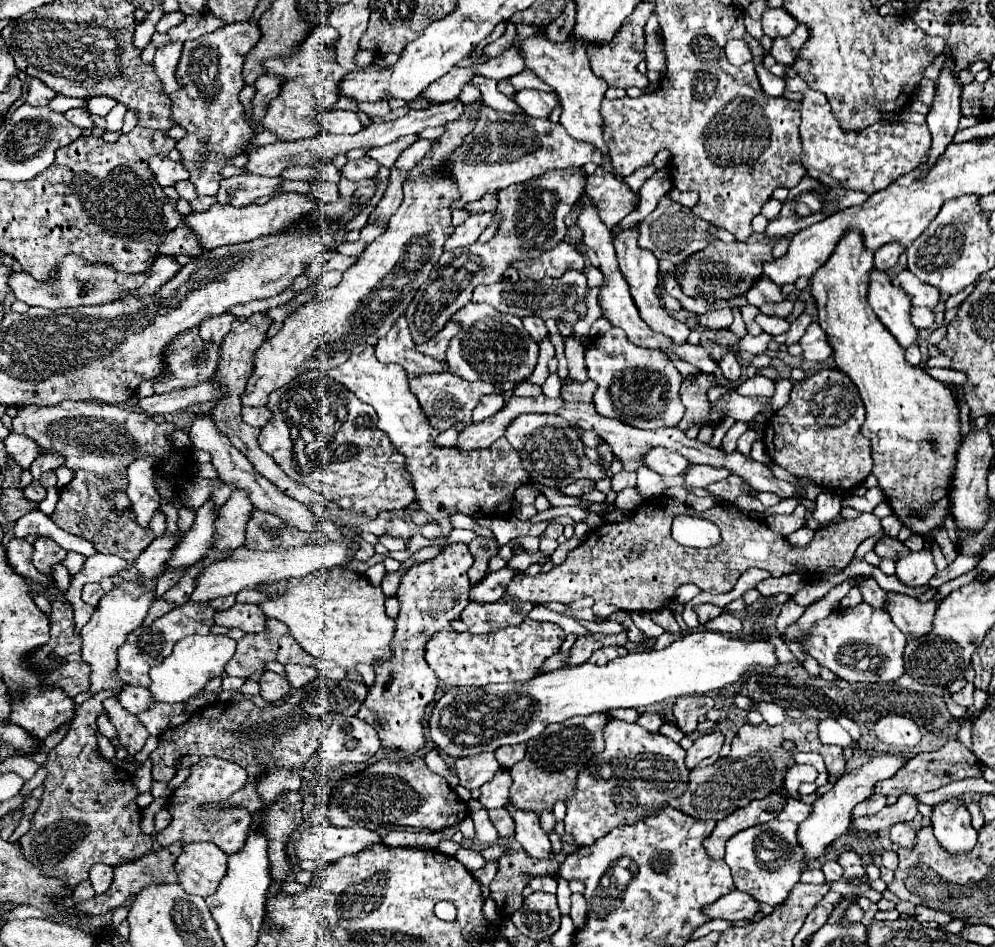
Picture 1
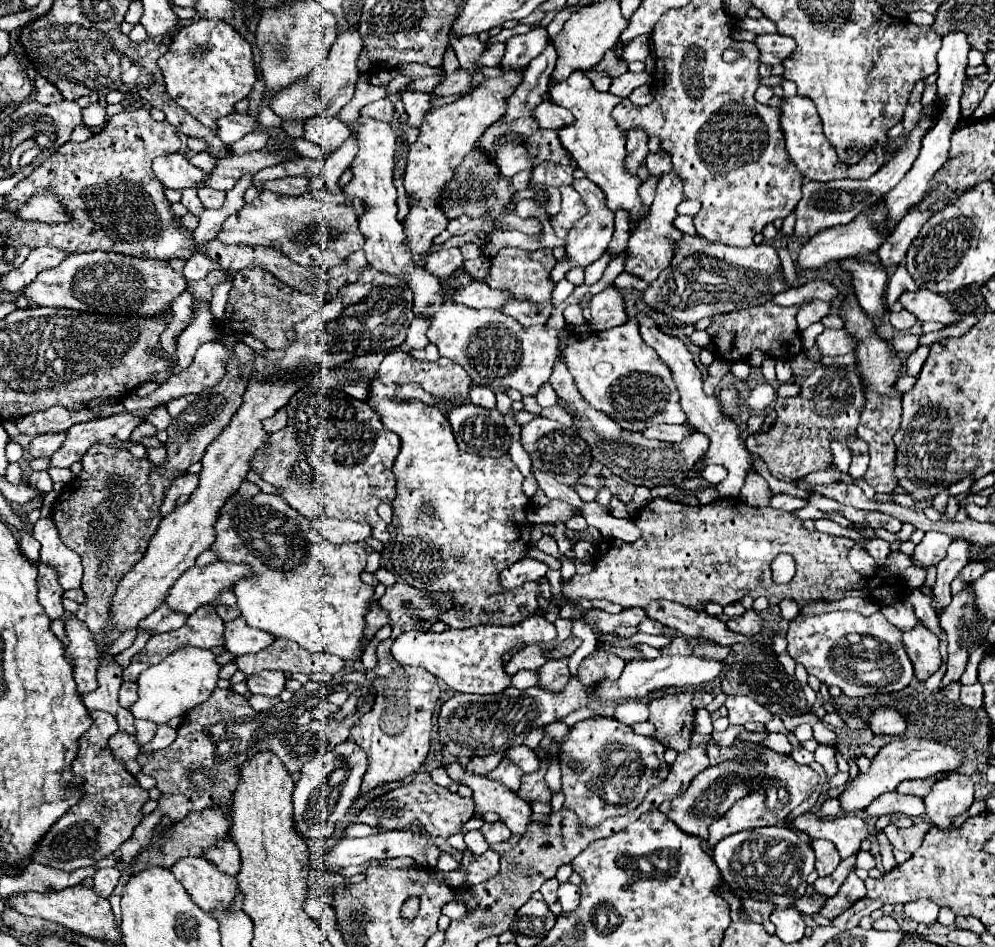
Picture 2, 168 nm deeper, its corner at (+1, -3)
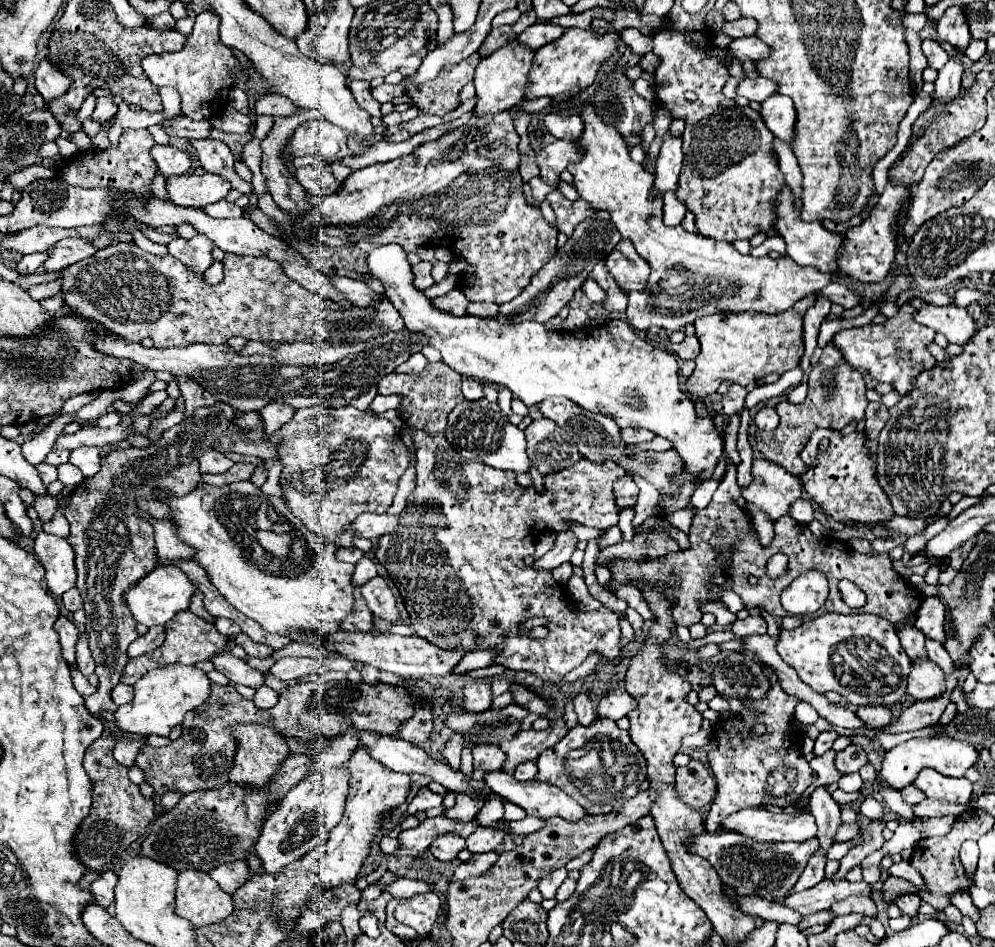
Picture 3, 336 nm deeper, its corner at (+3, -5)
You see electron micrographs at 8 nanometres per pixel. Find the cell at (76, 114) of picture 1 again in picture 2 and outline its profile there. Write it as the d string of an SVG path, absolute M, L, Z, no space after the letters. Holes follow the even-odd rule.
M89 104L83 110L83 124L85 126L99 126L105 122L105 108L101 104Z

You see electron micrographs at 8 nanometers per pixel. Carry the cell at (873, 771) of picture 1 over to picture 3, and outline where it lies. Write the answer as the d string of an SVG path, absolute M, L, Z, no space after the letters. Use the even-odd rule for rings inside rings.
M931 736L931 738L913 738L907 740L899 746L895 746L893 750L889 750L885 754L883 766L881 766L881 776L887 784L891 784L893 788L901 790L905 786L909 786L915 776L919 774L919 770L923 768L933 768L937 772L941 772L943 776L951 776L951 778L961 778L965 776L965 772L975 766L979 762L979 752L973 744L967 744L963 740L955 740L955 738L945 738L945 736Z

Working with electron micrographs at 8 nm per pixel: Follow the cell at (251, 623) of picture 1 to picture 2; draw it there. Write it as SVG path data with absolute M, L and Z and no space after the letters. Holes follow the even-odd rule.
M241 616L231 622L225 622L225 648L233 656L255 654L273 644L273 640L275 640L273 634L249 628Z

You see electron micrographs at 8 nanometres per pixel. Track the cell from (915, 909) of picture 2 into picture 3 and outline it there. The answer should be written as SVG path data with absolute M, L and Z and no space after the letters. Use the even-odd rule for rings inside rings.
M903 894L899 898L895 898L895 904L899 906L899 910L907 916L917 916L917 910L919 910L919 904L921 904L921 898L917 894Z

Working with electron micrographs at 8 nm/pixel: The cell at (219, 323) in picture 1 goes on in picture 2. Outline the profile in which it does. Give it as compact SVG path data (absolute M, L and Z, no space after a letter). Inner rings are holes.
M211 340L211 342L205 342L197 348L197 354L195 354L195 360L193 364L183 370L181 374L177 376L171 376L163 386L159 386L155 392L151 392L149 396L137 396L135 392L125 396L123 398L123 406L127 412L137 412L137 410L145 410L145 408L155 408L155 406L161 406L161 404L167 404L169 400L177 398L177 396L185 396L185 394L197 394L201 392L203 388L207 386L215 386L225 374L225 346L219 342L219 340Z

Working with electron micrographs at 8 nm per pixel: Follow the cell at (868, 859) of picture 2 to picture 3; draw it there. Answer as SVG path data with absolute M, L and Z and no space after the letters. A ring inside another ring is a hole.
M911 823L899 824L893 834L893 838L886 841L883 846L875 851L875 853L872 853L871 856L867 856L861 866L880 865L885 855L894 855L900 853L903 849L914 849L920 839L921 836L918 830L914 828Z

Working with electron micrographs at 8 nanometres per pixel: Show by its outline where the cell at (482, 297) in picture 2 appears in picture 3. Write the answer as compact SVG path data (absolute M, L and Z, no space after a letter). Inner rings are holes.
M459 288L447 292L445 296L439 296L439 298L433 298L433 306L437 310L447 310L447 314L455 314L455 316L461 316L467 308L469 300L463 296L463 292Z

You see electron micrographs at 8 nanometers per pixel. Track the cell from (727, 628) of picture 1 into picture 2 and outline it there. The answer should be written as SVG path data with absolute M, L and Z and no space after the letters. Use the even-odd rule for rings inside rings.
M747 610L743 616L727 620L727 628L731 632L737 632L737 634L753 636L753 634L757 634L761 630L761 618L755 614L755 610Z

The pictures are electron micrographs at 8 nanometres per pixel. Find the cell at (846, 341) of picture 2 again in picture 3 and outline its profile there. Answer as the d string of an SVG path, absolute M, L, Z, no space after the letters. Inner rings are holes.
M905 302L903 306L899 306L899 312L893 318L887 318L885 324L867 324L863 328L841 330L833 338L833 344L843 352L845 360L851 366L867 370L877 382L893 384L899 396L907 396L915 388L917 376L923 370L931 370L937 366L927 348L935 338L935 330L917 324L913 316L913 306Z

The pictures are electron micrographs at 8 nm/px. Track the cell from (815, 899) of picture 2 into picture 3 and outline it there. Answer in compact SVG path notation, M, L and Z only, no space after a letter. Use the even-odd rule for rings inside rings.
M823 880L821 884L801 892L801 894L793 894L791 898L785 898L783 904L787 904L789 908L797 910L799 914L813 914L813 912L821 912L821 910L829 910L829 906L835 900L847 898L847 896L871 896L873 890L867 882L847 882L847 880Z

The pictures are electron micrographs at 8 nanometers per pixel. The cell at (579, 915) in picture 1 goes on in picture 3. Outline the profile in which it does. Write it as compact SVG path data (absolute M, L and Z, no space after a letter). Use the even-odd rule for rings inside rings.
M567 878L567 880L565 880L565 882L559 886L559 890L557 890L557 896L555 896L555 898L557 898L559 902L567 900L567 898L569 898L569 896L575 892L575 886L577 886L577 882L575 882L573 878Z

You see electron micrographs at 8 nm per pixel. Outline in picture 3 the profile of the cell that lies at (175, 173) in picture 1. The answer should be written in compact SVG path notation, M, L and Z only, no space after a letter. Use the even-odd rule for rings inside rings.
M153 146L151 148L151 156L159 166L159 172L163 176L179 176L179 174L187 174L187 170L191 168L191 158L187 152L173 148L173 146Z

